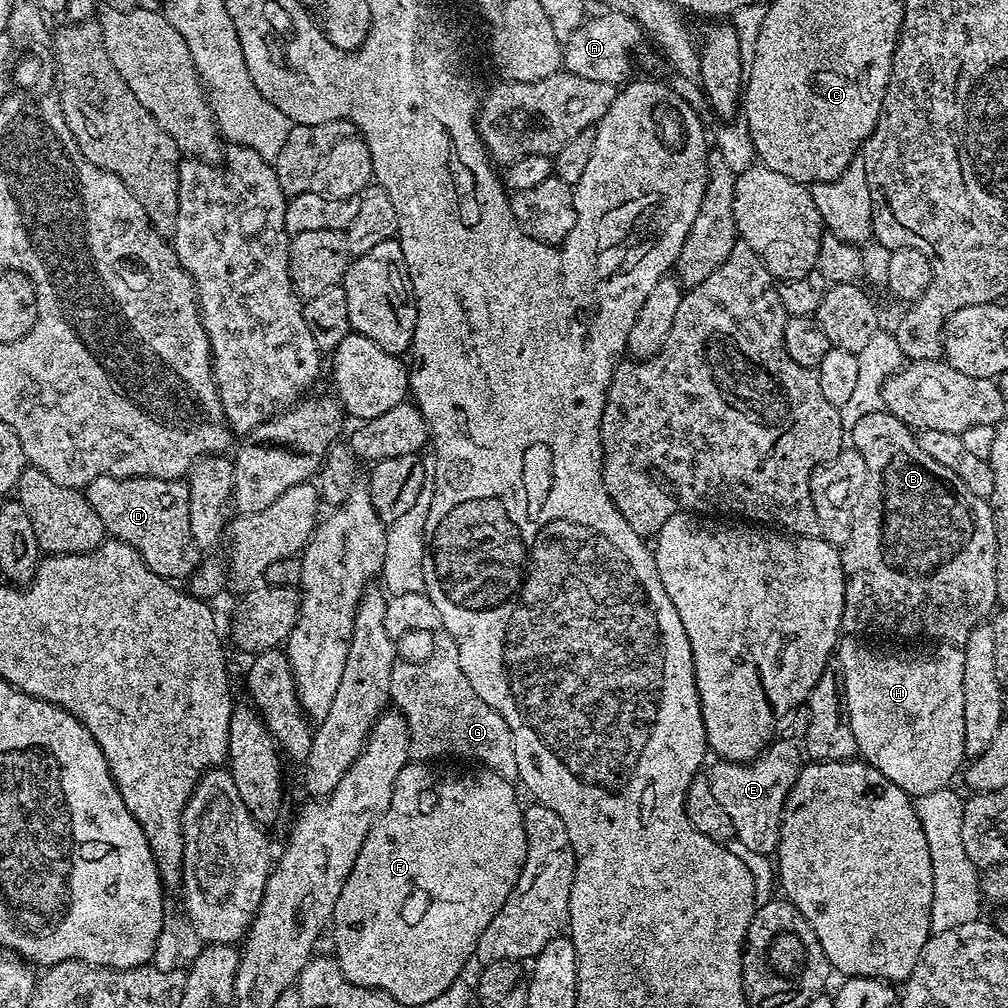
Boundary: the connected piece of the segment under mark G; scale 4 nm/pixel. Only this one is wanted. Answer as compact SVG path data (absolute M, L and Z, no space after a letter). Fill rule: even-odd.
M410 593L393 596L386 606L386 634L396 647L396 661L392 667L391 699L408 722L412 734L411 759L416 762L436 762L439 756L461 756L464 760L477 760L489 772L512 778L516 776L514 742L510 738L510 726L478 694L462 670L458 658L458 646L446 630L434 602L424 593Z

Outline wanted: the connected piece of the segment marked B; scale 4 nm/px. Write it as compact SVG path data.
M886 410L871 412L858 418L854 430L850 433L850 444L858 454L862 454L862 462L866 462L866 486L862 486L858 506L854 506L854 522L850 526L850 538L842 545L840 553L844 571L844 609L840 619L841 629L848 634L889 632L892 636L925 636L928 642L963 645L970 630L985 623L997 607L996 516L992 513L991 503L970 494L970 490L966 490L962 478L958 478L954 474L954 470L946 470L946 466L934 462L934 458L930 458L930 454L922 454L913 429L902 423L897 416L891 416Z

